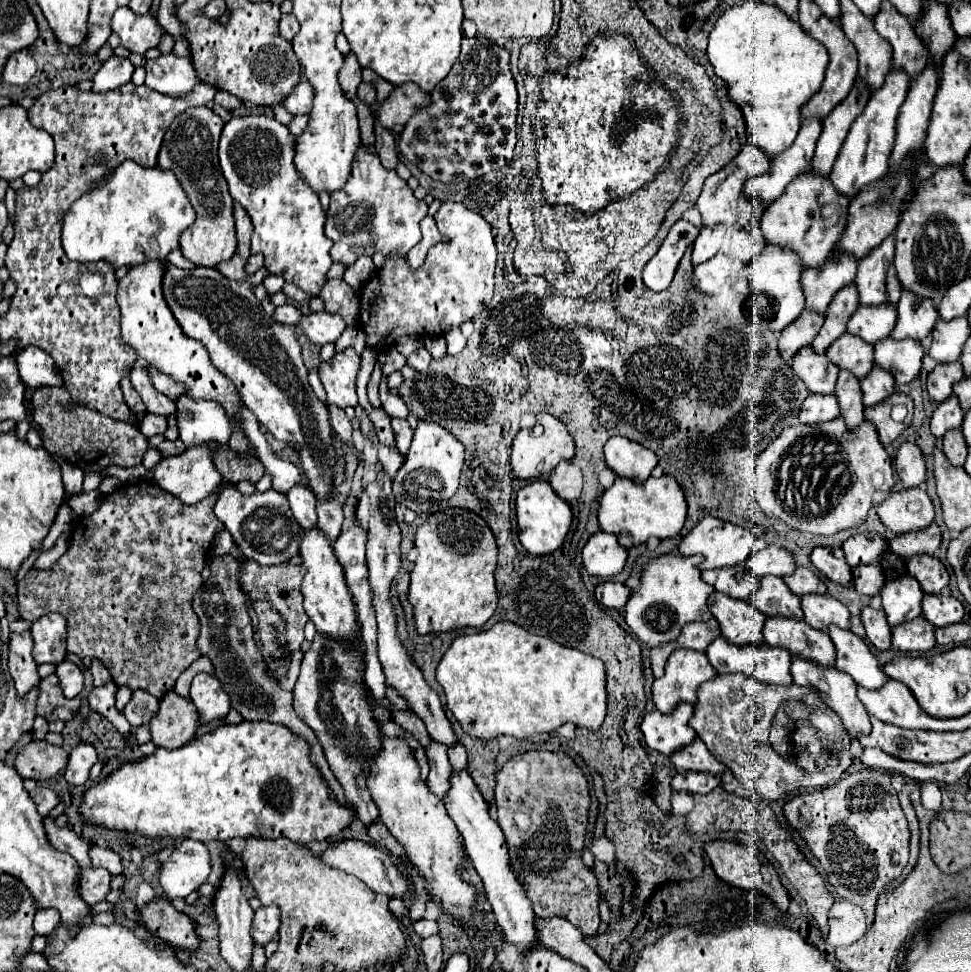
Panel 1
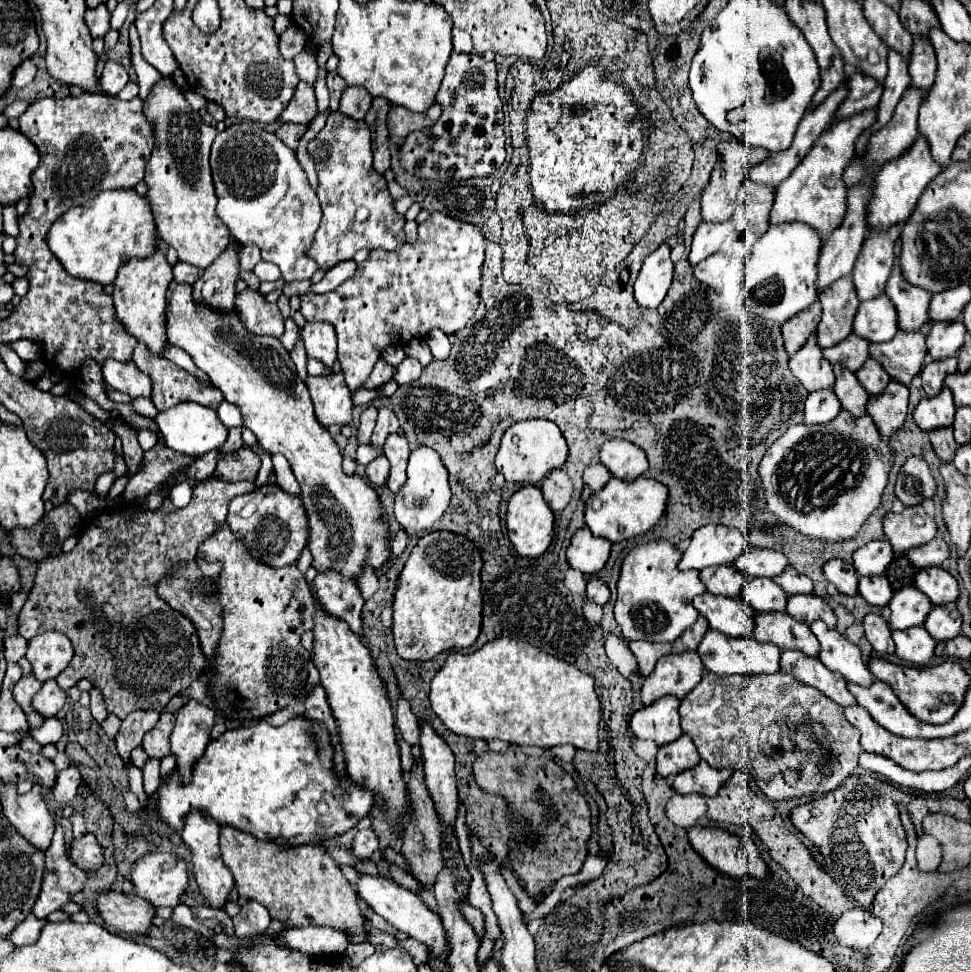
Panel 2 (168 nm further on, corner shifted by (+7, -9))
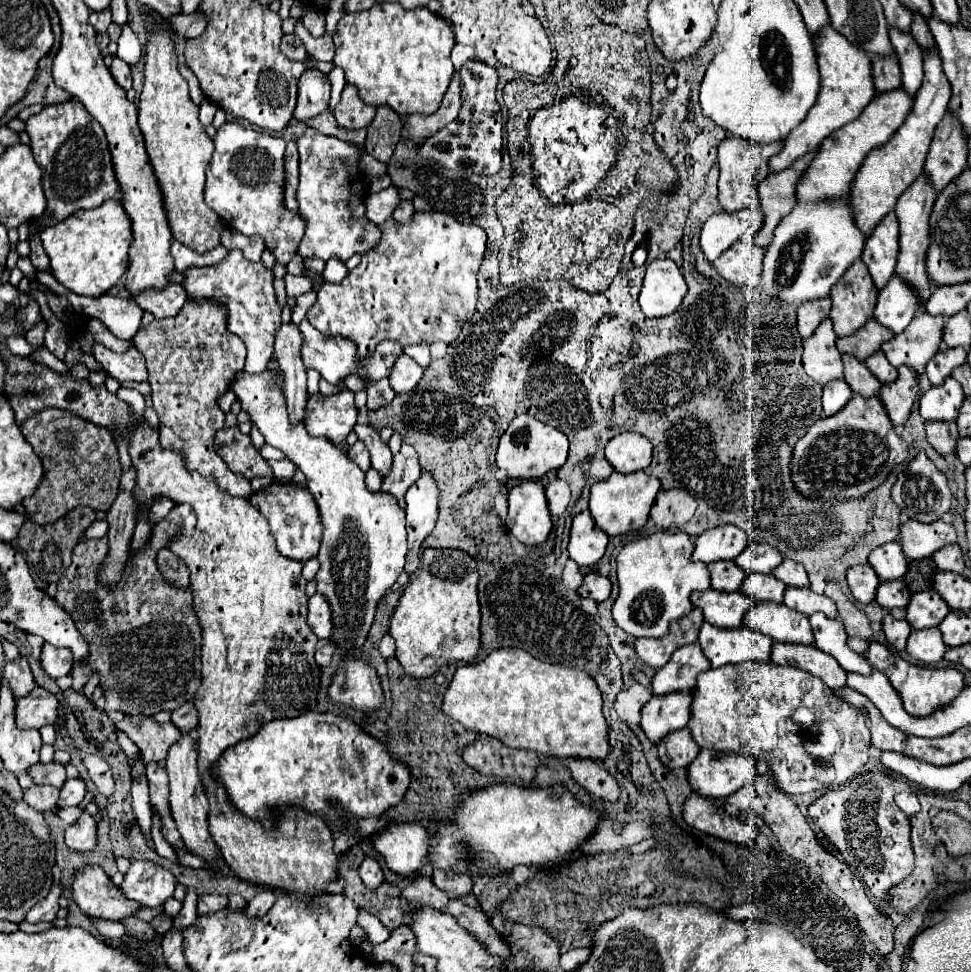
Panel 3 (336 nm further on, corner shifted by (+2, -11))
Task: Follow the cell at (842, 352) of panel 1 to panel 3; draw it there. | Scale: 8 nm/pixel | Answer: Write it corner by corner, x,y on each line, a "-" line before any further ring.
867,319
867,323
853,335
839,337
837,347
841,353
851,353
859,361
865,361
869,355
879,351
881,345
887,343
891,337
893,337
891,331
887,331
885,327
879,327
879,323
875,323
875,319

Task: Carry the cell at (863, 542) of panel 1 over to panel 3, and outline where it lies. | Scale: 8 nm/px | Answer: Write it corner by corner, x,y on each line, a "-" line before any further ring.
891,541
891,543
877,547
869,555
869,563
877,571
881,581
899,579
907,573
907,567
909,567
909,559
905,557
905,553
897,541

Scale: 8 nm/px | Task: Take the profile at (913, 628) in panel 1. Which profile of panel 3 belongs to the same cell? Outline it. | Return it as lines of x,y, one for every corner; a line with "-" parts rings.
937,627
913,631
907,641
907,653
919,661
921,665
933,665
943,659
947,645
941,639
941,631

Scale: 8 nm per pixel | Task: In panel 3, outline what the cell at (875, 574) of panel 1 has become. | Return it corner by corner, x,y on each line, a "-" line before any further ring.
903,579
881,583
877,589
877,603
885,609
895,609
895,607
905,609
909,603
909,597
911,597
911,593

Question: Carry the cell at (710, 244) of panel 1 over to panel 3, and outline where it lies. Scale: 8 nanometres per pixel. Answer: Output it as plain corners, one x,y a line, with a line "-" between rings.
743,209
743,211
721,211
711,215
701,231
701,249
709,261
715,261
723,251
727,251
741,235
755,225
755,231
763,225
761,209

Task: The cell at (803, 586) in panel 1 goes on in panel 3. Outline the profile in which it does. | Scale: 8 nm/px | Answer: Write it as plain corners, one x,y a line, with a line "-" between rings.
783,559
783,563
779,567
775,567
773,575
777,579
781,579
785,585
789,587
809,587
809,579
807,573
803,569
803,565
799,565
797,561
791,559

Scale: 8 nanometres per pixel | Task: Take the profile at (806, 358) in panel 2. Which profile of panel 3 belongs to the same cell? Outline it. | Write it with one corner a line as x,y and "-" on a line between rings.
829,317
823,319
821,325
815,329
815,333
803,341
805,373
821,385
843,377
841,353
835,341
837,335
833,331
833,323

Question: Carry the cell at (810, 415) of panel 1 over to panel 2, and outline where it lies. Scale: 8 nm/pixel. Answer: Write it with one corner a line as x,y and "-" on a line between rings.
830,389
814,391
808,395
806,405
804,405
804,423
806,425
830,423
840,411
842,411
842,407
840,407
840,401
834,395
834,391
830,391

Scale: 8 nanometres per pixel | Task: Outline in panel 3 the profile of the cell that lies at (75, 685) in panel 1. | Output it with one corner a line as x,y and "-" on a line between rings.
35,687
25,697
15,697
15,723
19,729
39,729
57,719
57,699
43,687

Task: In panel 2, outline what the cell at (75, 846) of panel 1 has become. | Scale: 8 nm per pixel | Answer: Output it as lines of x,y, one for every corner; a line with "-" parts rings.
4,785
2,807
6,819
22,837
26,837
26,841
30,841
30,845
40,851
46,851
50,847
56,821
50,815
40,793
30,791
26,795
18,795
14,785

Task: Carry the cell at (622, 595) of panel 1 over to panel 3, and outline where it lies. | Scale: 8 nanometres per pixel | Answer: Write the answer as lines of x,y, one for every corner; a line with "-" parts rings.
589,571
585,577
583,577
583,583
577,591
581,597
591,597
593,601
601,603
609,597
611,593
611,581
603,575
597,575
597,571

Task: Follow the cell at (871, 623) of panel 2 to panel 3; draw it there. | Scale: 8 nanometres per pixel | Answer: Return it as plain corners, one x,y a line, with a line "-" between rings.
885,615
883,619
883,631
887,637
887,643
901,651
907,645
907,635
911,633
911,625
905,619
895,619
893,615

